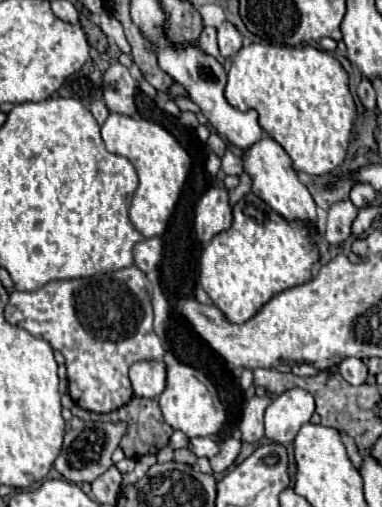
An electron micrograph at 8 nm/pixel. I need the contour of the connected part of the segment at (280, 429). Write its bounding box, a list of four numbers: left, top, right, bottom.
[265,388,315,444]

